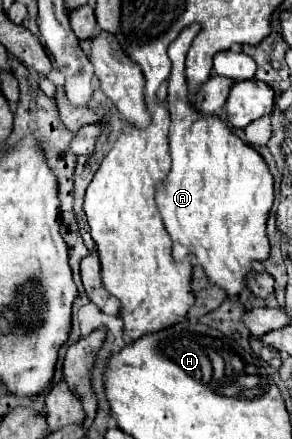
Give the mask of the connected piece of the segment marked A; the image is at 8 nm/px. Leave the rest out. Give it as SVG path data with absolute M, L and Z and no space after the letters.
M188 26L180 32L180 36L170 44L168 56L172 60L172 74L168 80L168 110L170 110L170 172L166 174L164 182L156 186L156 202L164 220L164 226L174 242L172 256L176 262L192 258L198 264L208 282L226 290L226 294L240 296L248 284L248 276L268 258L270 244L266 236L266 220L274 200L274 180L264 162L264 158L244 144L232 130L218 118L218 116L200 116L188 104L188 90L186 90L186 76L184 76L184 58L186 52L198 34L200 26Z

